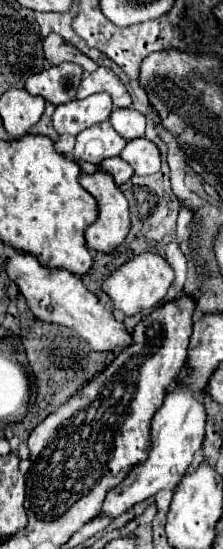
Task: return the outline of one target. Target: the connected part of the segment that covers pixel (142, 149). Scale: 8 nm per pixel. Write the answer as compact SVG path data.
M147 138L127 142L127 146L121 152L121 158L127 160L129 166L133 168L133 172L139 174L139 176L155 174L155 172L161 170L159 148Z

